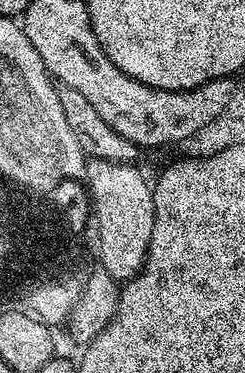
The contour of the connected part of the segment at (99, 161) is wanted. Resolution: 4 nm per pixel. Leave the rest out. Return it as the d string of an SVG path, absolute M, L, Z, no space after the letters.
M94 156L86 161L83 175L83 182L89 185L87 198L91 203L92 213L95 215L95 222L97 218L101 225L101 238L105 241L105 254L100 255L101 262L106 266L107 272L121 284L134 278L145 265L145 253L149 250L153 231L153 188L150 179L145 179L137 168L128 162L108 162L105 158Z

